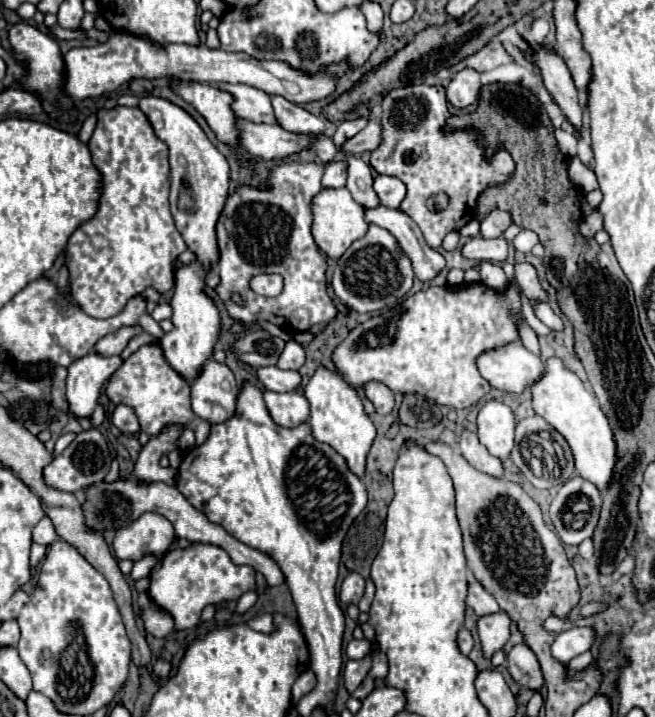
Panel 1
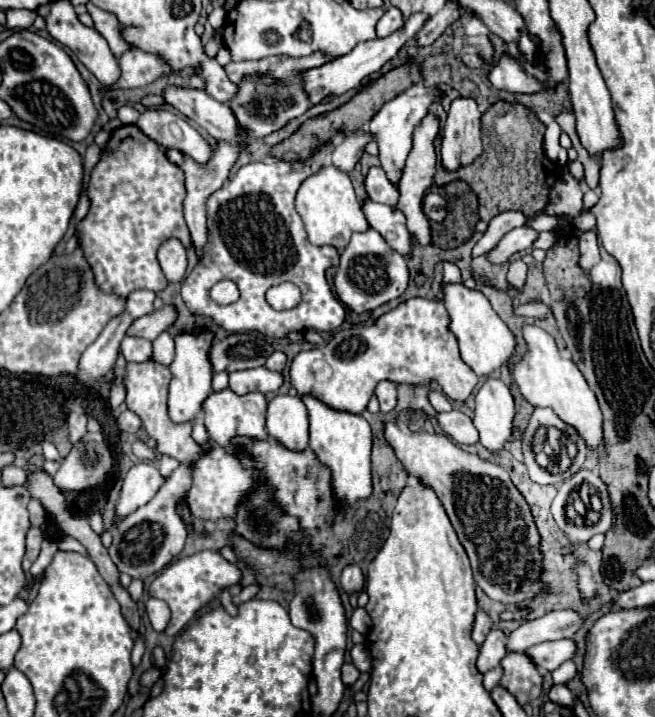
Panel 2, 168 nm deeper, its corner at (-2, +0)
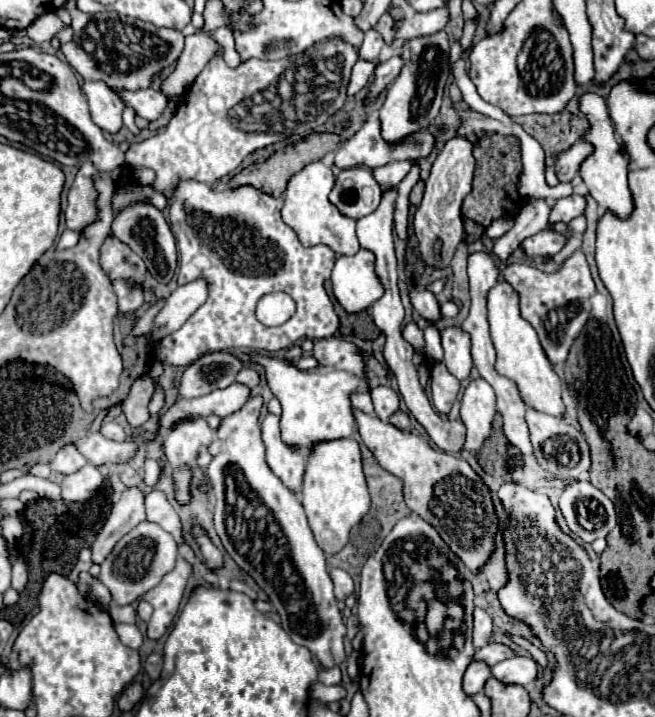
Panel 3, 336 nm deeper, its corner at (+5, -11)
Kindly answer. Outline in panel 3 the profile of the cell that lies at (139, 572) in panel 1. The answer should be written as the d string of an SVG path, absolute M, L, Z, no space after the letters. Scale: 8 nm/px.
M113 605L109 615L111 615L111 619L115 623L135 623L135 617L137 617L137 613L135 613L135 609L131 605L129 607L117 607L117 605Z

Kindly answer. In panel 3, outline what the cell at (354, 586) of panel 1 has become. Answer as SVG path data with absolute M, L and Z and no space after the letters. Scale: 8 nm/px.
M331 569L329 575L331 575L331 581L335 585L335 597L341 599L341 601L345 601L347 595L353 593L353 579L343 569Z

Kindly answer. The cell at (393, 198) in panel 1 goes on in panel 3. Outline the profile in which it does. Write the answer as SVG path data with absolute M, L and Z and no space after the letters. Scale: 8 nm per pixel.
M369 167L341 169L329 193L329 201L341 215L361 219L373 213L381 201L381 189Z

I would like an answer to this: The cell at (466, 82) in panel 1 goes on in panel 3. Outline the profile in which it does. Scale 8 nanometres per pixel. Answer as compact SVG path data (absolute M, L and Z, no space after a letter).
M455 137L445 143L443 151L437 155L437 161L433 163L431 175L425 183L425 195L421 205L415 211L413 219L413 231L419 241L419 251L423 261L433 269L445 269L455 249L459 247L463 239L463 215L461 215L461 203L471 191L471 179L473 179L475 159L471 143L465 137Z

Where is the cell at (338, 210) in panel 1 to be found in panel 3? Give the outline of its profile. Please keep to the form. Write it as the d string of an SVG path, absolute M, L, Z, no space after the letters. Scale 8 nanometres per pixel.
M309 163L305 169L295 173L287 189L283 193L283 209L281 217L283 221L299 235L301 243L307 247L311 245L327 245L331 247L337 255L355 255L359 251L359 241L355 235L355 221L345 219L345 215L337 215L337 209L329 203L329 191L333 189L335 175L331 173L331 167L325 163Z

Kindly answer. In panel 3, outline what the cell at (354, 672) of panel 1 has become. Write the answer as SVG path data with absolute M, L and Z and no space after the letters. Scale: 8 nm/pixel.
M317 663L317 669L319 669L319 681L323 685L339 685L341 683L341 671L339 671L337 665L331 667L331 669L325 669Z

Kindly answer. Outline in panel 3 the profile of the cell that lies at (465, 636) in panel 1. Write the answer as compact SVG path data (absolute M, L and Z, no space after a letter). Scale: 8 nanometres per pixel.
M475 607L473 617L475 617L473 645L475 645L475 649L479 649L485 643L489 643L489 637L491 637L491 617L483 609L479 609L479 607Z

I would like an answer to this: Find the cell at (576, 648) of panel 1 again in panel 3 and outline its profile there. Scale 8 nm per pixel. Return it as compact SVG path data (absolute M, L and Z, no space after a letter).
M511 657L491 667L491 675L505 685L529 685L537 677L537 665L529 657Z

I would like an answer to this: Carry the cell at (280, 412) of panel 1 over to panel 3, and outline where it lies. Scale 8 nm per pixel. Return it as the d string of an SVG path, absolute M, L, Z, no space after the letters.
M269 413L261 423L261 431L263 431L265 449L267 449L269 469L283 481L285 487L289 487L291 491L297 493L303 485L303 473L305 473L305 465L307 465L305 455L281 441L277 415Z

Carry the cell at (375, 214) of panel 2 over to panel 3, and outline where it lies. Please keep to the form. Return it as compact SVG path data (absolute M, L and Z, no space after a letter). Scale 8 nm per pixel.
M409 279L409 295L411 295L411 303L413 303L413 307L417 309L417 313L423 317L423 319L427 319L429 323L437 323L439 319L441 319L441 311L439 311L439 303L437 303L437 299L433 297L433 293L429 293L429 291L419 291L419 289L415 289L415 285L413 285L413 281Z

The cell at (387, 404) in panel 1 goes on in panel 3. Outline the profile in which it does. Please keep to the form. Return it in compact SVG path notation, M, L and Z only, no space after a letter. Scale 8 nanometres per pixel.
M379 385L375 389L371 389L371 397L373 397L373 405L375 405L375 413L381 421L389 421L389 417L399 409L399 393L393 391L391 385Z

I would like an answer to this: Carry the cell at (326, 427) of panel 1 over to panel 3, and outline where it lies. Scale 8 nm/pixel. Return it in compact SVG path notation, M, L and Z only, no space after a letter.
M339 439L339 441L319 443L309 453L301 503L307 513L309 527L315 535L317 545L325 551L327 557L339 553L349 541L351 527L357 525L371 507L357 441Z

